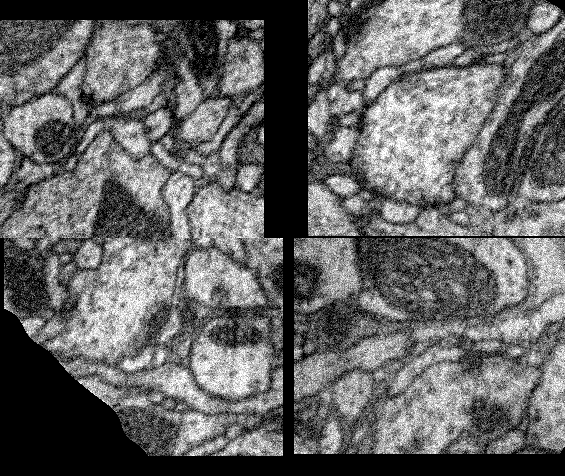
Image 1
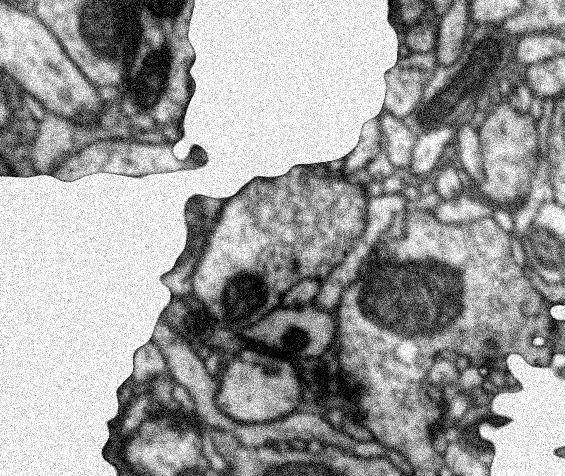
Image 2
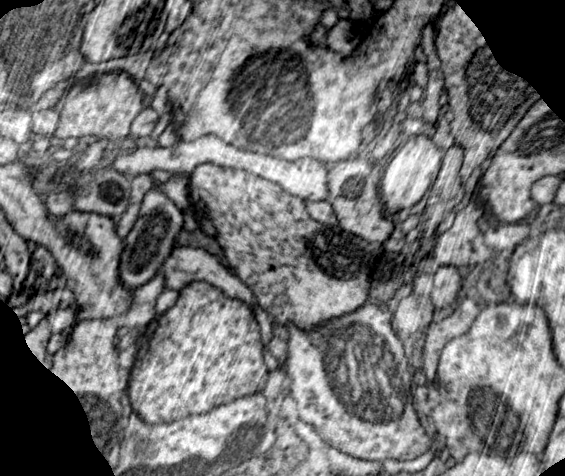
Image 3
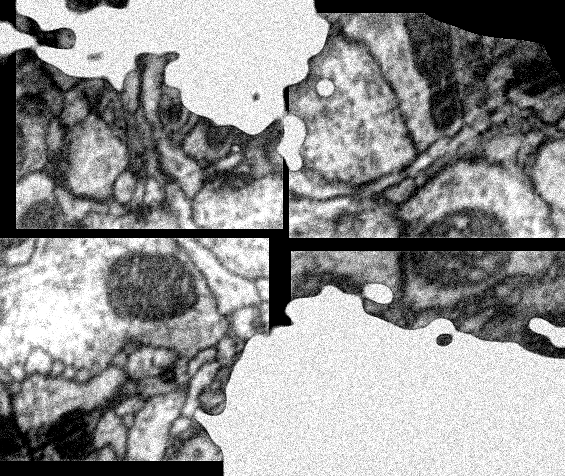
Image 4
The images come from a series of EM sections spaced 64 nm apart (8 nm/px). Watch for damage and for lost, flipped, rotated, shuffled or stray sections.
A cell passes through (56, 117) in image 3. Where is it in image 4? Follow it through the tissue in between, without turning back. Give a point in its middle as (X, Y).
(75, 109)

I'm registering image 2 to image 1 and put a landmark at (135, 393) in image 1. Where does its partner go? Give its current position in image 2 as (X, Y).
(334, 454)

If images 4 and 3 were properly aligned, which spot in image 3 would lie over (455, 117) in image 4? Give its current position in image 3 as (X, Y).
(260, 446)

